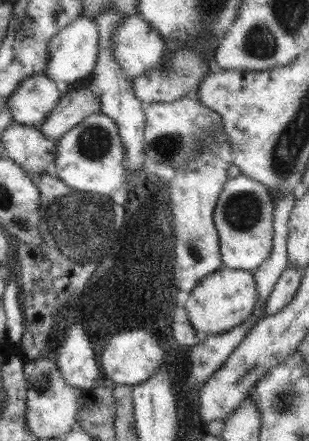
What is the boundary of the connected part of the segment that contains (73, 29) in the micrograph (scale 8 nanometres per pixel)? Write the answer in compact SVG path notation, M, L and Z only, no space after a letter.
M87 16L73 20L67 27L59 30L52 38L52 43L49 43L49 59L43 73L54 82L65 81L67 84L87 77L92 73L98 60L98 39L98 24L93 20Z

